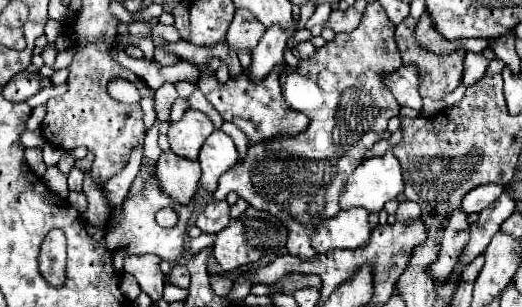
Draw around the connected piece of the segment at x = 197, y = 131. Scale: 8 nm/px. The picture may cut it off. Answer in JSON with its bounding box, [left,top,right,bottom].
[168,109,214,159]

